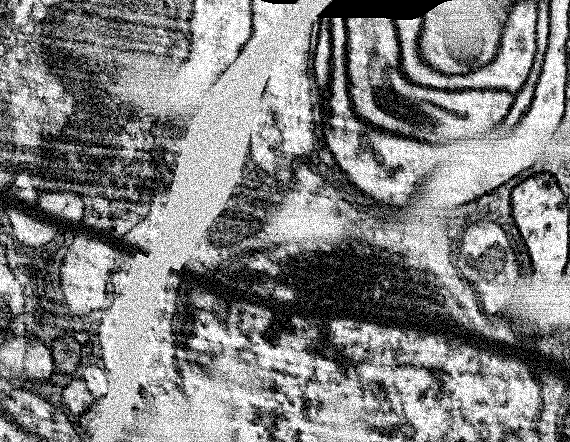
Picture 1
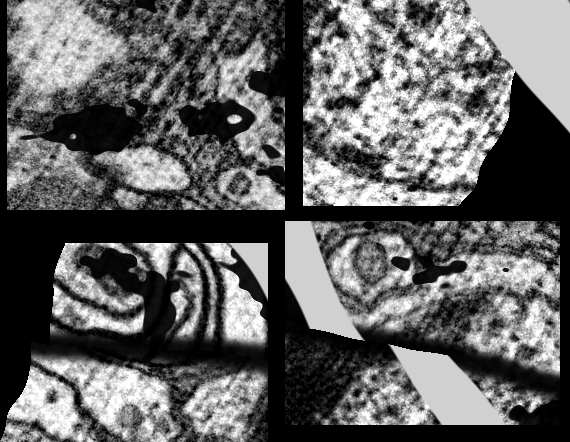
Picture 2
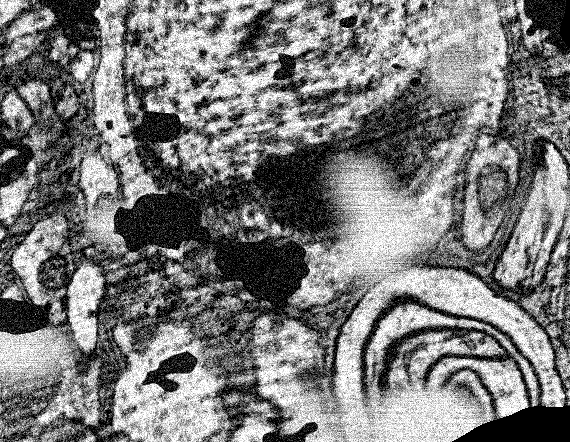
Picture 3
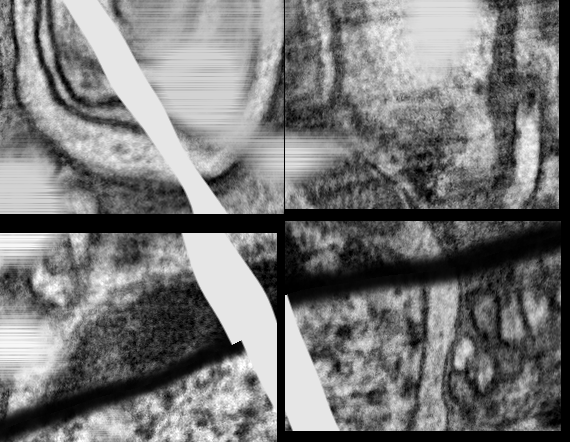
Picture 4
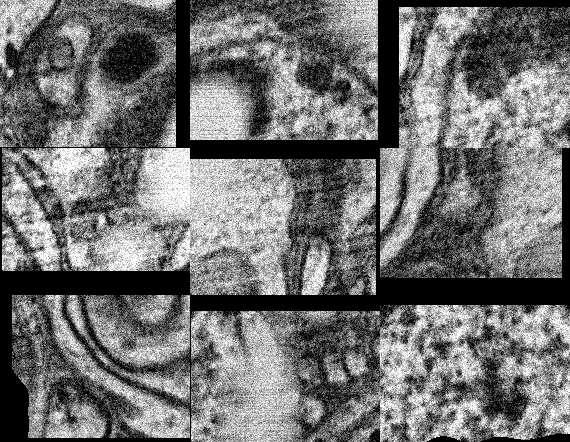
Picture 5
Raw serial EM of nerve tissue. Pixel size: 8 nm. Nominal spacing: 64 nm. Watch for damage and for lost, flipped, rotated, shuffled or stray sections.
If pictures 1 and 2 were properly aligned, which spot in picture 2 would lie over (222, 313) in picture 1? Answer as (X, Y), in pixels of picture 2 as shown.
(349, 108)

